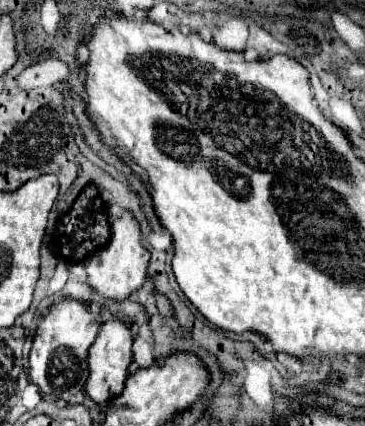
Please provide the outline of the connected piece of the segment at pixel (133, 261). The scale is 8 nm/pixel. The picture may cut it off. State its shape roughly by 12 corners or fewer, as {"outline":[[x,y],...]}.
{"outline":[[130,212],[86,268],[88,286],[122,302],[144,284],[150,252]]}

